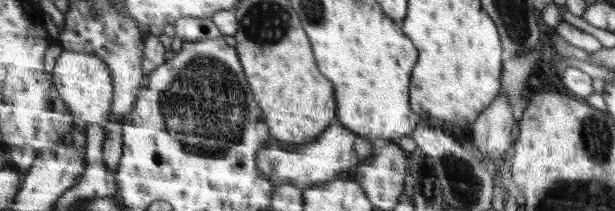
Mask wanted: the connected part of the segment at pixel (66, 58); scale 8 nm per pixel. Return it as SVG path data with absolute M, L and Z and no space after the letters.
M64 49L57 59L54 72L55 85L60 96L68 103L68 110L74 118L78 117L87 123L104 123L109 120L110 104L114 101L114 82L109 67L103 58L94 53L83 53Z

